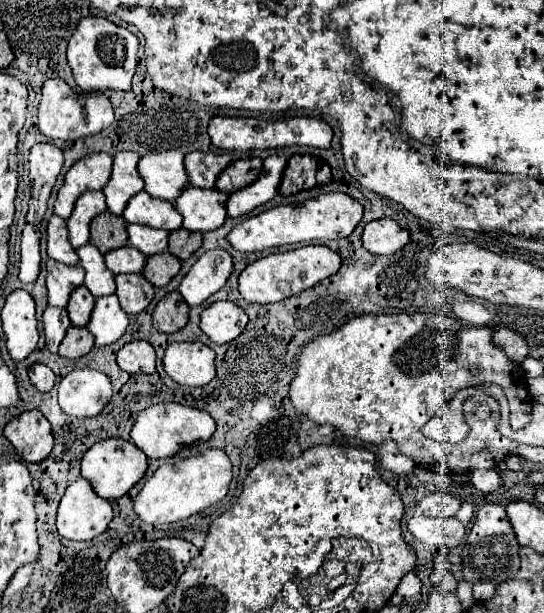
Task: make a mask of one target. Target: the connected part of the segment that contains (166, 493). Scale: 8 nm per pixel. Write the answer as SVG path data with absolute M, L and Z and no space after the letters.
M206 449L182 461L164 463L140 489L134 511L146 523L174 523L182 521L226 497L232 481L232 463L224 449Z

